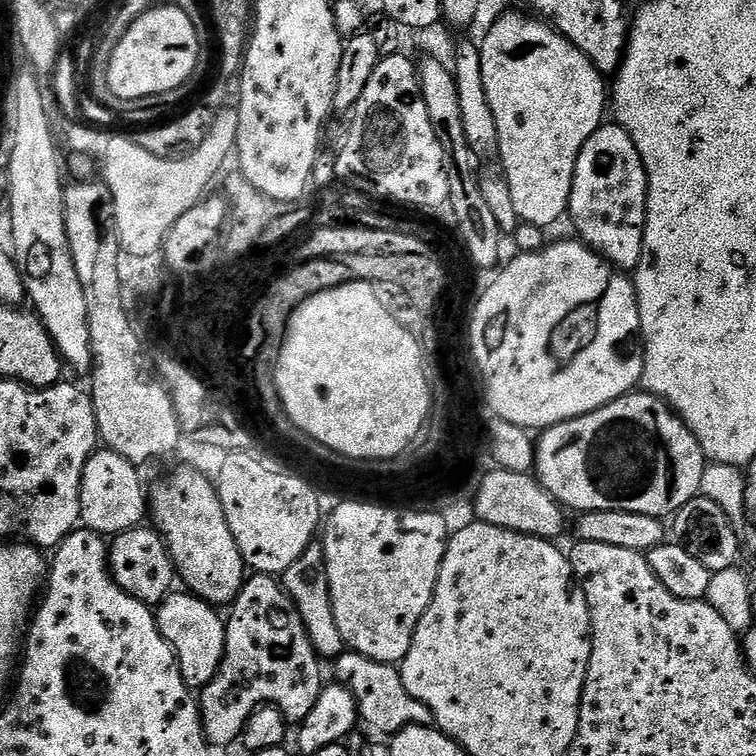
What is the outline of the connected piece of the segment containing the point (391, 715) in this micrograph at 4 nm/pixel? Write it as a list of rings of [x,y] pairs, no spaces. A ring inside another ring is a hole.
[[[345,650],[334,661],[335,679],[352,691],[356,699],[356,710],[361,721],[369,724],[373,733],[380,733],[391,738],[396,733],[410,726],[433,727],[432,712],[410,690],[406,690],[406,682],[402,682],[399,667],[386,662],[378,662],[366,658],[361,652]]]

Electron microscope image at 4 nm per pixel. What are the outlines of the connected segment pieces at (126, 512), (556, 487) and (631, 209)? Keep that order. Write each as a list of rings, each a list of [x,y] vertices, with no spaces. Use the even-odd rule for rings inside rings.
[[[97,450],[86,462],[80,483],[80,519],[83,527],[105,538],[137,527],[146,516],[146,488],[140,485],[137,465],[117,452]]]
[[[633,390],[626,396],[620,396],[614,402],[602,406],[585,416],[563,420],[557,424],[551,424],[549,428],[543,429],[536,440],[536,463],[534,475],[540,485],[549,492],[556,501],[565,509],[573,508],[576,514],[581,512],[593,512],[594,510],[630,510],[634,514],[646,514],[647,516],[658,516],[661,518],[671,517],[686,502],[690,502],[695,496],[700,495],[702,476],[706,467],[706,457],[698,438],[684,424],[684,419],[679,414],[671,411],[663,400],[657,396],[651,396],[643,390]]]
[[[608,123],[585,142],[578,154],[567,212],[573,216],[577,237],[592,251],[613,268],[635,270],[644,249],[648,175],[630,134],[619,124]]]

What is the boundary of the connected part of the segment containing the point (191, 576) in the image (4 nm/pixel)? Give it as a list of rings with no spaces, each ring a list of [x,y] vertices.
[[[180,468],[170,473],[153,492],[151,489],[150,516],[156,519],[154,527],[168,545],[168,553],[172,556],[172,564],[182,584],[184,580],[183,587],[193,596],[213,606],[231,605],[240,593],[240,587],[244,585],[246,565],[238,550],[238,542],[234,542],[234,534],[230,534],[230,526],[226,522],[215,483],[209,477],[207,480],[196,468]]]

